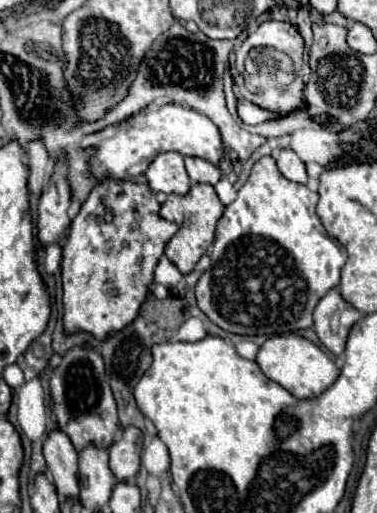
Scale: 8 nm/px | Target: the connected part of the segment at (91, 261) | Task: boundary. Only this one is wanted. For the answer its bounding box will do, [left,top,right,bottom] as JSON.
[62,181,176,339]

